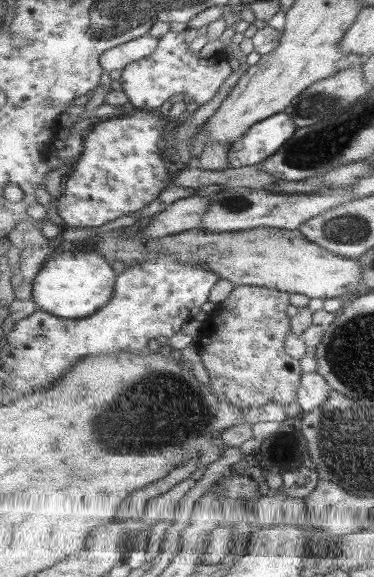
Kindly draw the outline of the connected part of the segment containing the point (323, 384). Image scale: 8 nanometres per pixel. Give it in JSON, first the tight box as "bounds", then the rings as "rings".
{"bounds":[297,372,333,414],"rings":[[[303,372],[299,396],[297,399],[297,403],[302,408],[302,414],[312,412],[312,409],[316,409],[316,407],[320,407],[320,405],[326,403],[326,400],[329,398],[330,391],[332,390],[333,388],[326,381],[326,378],[322,377],[318,372]]]}

